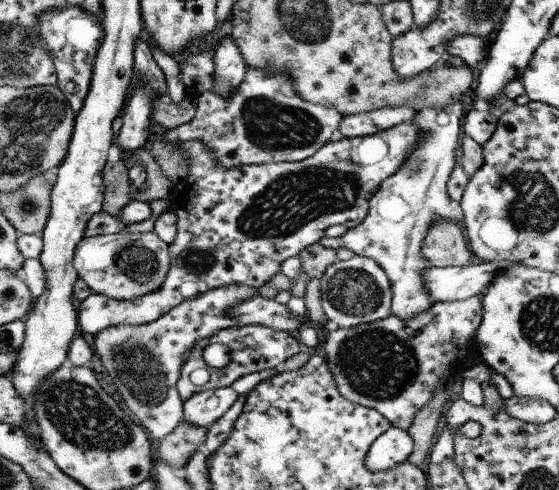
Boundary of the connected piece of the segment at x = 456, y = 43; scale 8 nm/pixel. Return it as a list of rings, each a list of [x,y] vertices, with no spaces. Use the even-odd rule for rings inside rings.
[[[454,36],[448,40],[447,56],[460,56],[471,69],[479,70],[488,56],[489,40],[476,36]]]

